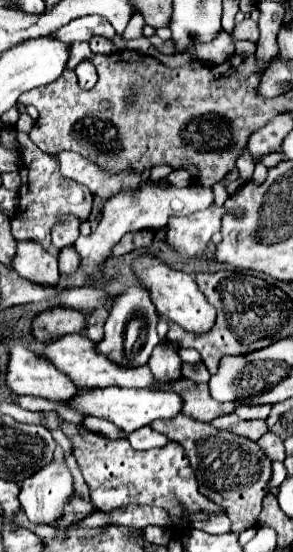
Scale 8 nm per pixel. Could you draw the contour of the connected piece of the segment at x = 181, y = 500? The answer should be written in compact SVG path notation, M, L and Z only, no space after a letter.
M62 422L60 430L70 438L74 456L82 468L84 480L90 488L90 498L102 512L110 512L116 508L126 508L128 504L148 504L148 506L160 506L166 508L172 518L178 522L174 530L176 536L182 536L186 532L186 518L192 512L206 510L214 514L222 514L220 506L214 502L208 502L198 492L198 482L194 476L194 470L188 464L188 458L184 454L184 448L176 442L170 442L162 448L152 450L134 450L128 440L110 440L106 436L94 434L92 430L84 428L82 424Z

